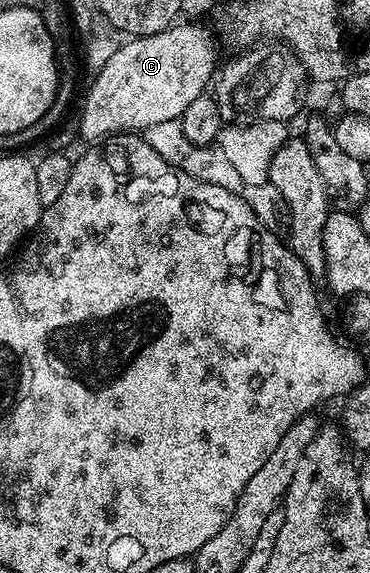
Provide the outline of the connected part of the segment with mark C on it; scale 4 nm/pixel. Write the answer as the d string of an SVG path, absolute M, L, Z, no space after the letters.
M176 23L170 29L161 31L157 35L149 35L148 37L131 37L124 40L123 45L117 51L117 55L113 55L113 59L109 59L109 63L105 63L105 67L101 67L101 71L94 74L91 86L87 89L87 98L83 101L83 110L79 113L79 133L87 140L87 143L95 143L100 139L106 139L116 133L135 133L136 131L145 131L149 127L153 127L153 123L165 123L166 121L180 120L185 111L185 107L189 107L189 103L193 103L193 99L204 96L208 92L209 86L212 84L213 78L217 73L217 64L215 65L215 45L217 46L217 37L210 28L207 29L203 25L183 25L184 23Z

